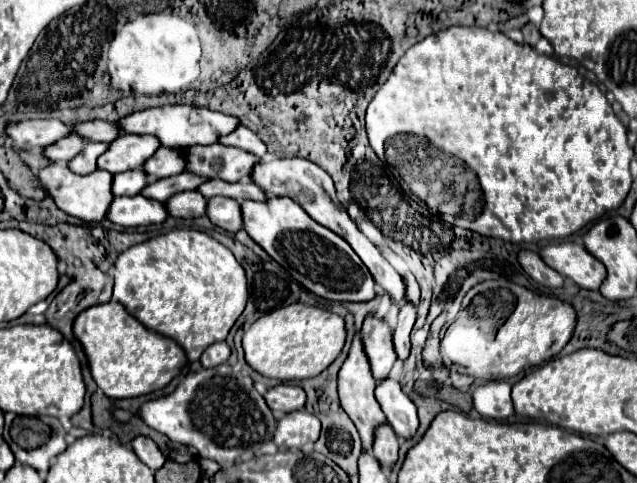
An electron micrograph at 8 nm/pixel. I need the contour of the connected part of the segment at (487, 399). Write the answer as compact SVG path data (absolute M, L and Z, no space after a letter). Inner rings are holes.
M487 382L473 392L473 406L475 410L491 420L505 420L513 416L513 402L511 402L511 384Z

